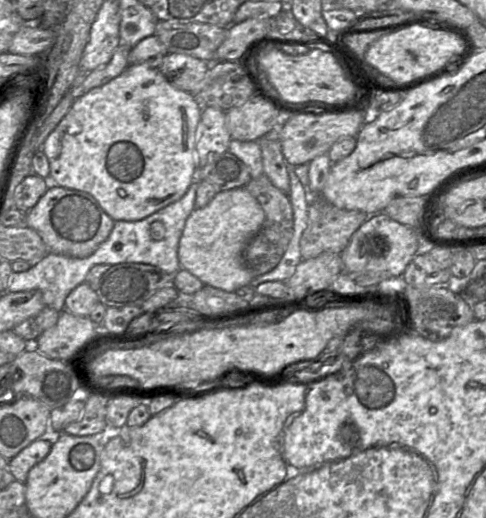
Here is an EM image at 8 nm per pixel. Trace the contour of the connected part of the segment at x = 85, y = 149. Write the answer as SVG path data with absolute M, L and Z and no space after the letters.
M142 64L129 65L119 76L110 80L108 83L95 87L80 98L75 99L68 113L48 135L40 150L48 158L50 164L50 180L56 182L60 187L91 194L98 201L102 209L115 221L137 221L144 219L182 198L190 185L195 181L198 169L195 145L202 108L203 105L193 94L176 88L158 68L152 68Z

